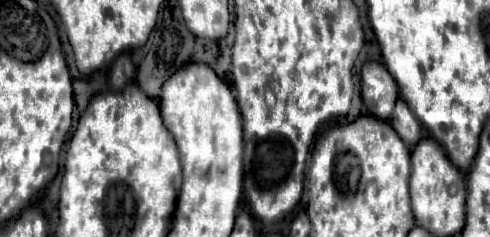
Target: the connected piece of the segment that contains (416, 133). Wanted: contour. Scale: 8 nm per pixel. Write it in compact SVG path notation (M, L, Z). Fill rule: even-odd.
M401 97L397 99L395 111L393 111L393 115L391 115L391 125L395 127L395 131L399 133L399 137L401 137L409 147L413 147L413 145L423 137L421 123L415 119L413 111L407 107L407 103L405 103Z

